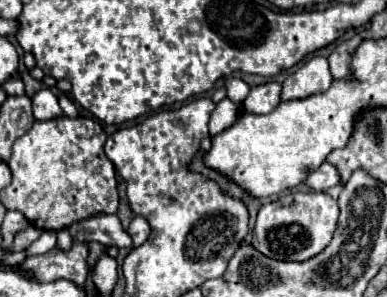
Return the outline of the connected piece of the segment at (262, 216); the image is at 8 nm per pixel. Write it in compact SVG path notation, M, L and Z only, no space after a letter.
M296 192L278 198L276 202L268 202L260 208L252 246L268 258L276 260L294 260L302 262L310 256L316 256L330 244L332 234L338 224L338 204L326 192Z

